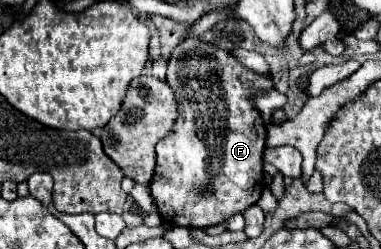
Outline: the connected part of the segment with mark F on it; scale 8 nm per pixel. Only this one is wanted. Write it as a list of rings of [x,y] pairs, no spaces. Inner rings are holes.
[[[189,38],[181,42],[171,54],[167,84],[175,92],[179,116],[167,138],[161,138],[161,142],[157,142],[157,166],[149,186],[151,196],[167,222],[189,228],[207,228],[221,224],[229,216],[245,212],[249,206],[253,206],[263,192],[265,174],[261,156],[265,148],[265,124],[261,120],[261,114],[253,108],[249,96],[257,90],[273,88],[273,76],[253,72],[251,68],[237,62],[231,52],[221,50],[203,38]],[[205,184],[213,186],[211,196],[201,196],[195,192],[197,186]]]

